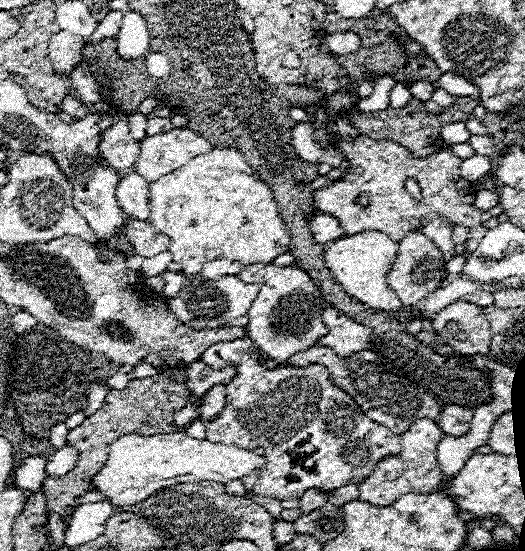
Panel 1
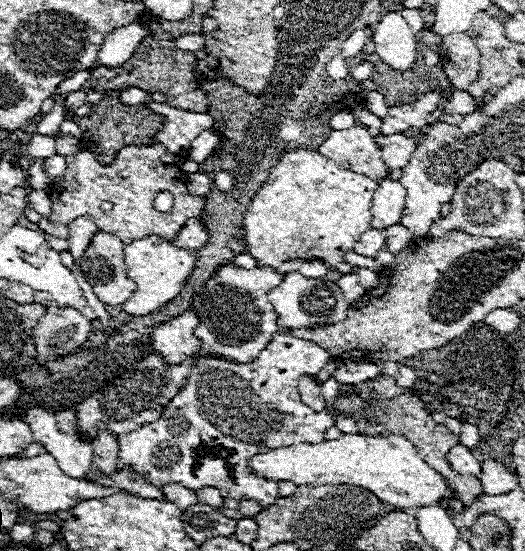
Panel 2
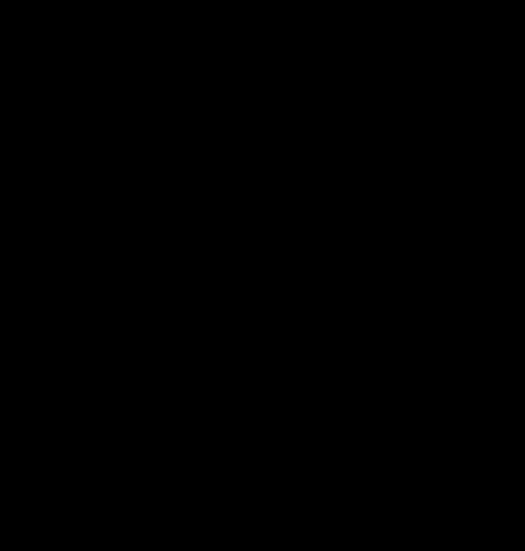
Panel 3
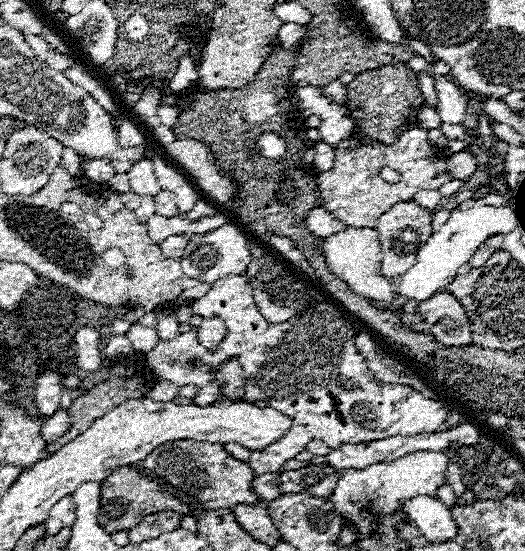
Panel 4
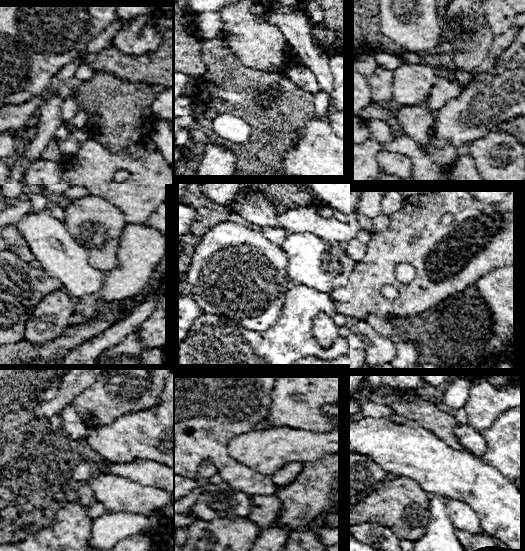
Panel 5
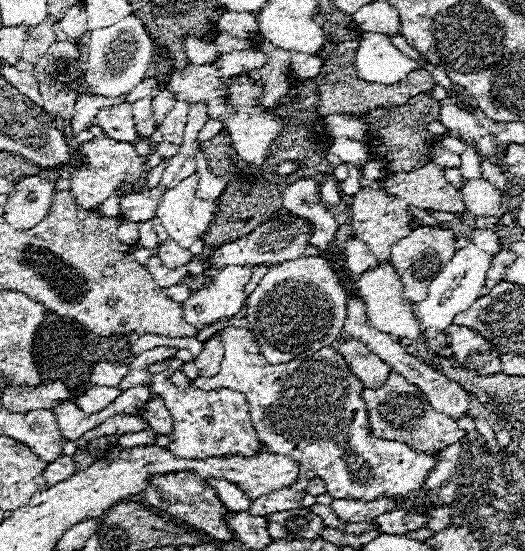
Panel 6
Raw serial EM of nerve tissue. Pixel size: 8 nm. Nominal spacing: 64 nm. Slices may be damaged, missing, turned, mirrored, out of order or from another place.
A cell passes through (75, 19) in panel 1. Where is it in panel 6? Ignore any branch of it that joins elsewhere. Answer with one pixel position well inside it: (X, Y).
(23, 7)

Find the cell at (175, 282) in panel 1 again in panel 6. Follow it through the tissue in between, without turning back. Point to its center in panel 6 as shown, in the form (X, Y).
(178, 293)

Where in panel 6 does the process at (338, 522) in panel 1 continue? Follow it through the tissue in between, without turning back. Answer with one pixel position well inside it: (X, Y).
(299, 523)

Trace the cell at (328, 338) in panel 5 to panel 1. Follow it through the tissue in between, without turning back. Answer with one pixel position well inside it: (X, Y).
(212, 401)

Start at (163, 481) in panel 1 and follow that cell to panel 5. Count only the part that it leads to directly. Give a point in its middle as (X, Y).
(397, 443)

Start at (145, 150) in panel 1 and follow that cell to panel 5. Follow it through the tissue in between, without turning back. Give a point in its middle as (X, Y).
(358, 92)

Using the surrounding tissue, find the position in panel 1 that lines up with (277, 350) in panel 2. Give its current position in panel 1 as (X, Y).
(247, 350)

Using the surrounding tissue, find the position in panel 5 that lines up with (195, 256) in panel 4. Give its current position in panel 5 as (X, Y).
(338, 263)

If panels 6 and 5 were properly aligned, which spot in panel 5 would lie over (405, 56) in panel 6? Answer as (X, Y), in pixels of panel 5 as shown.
(116, 34)

